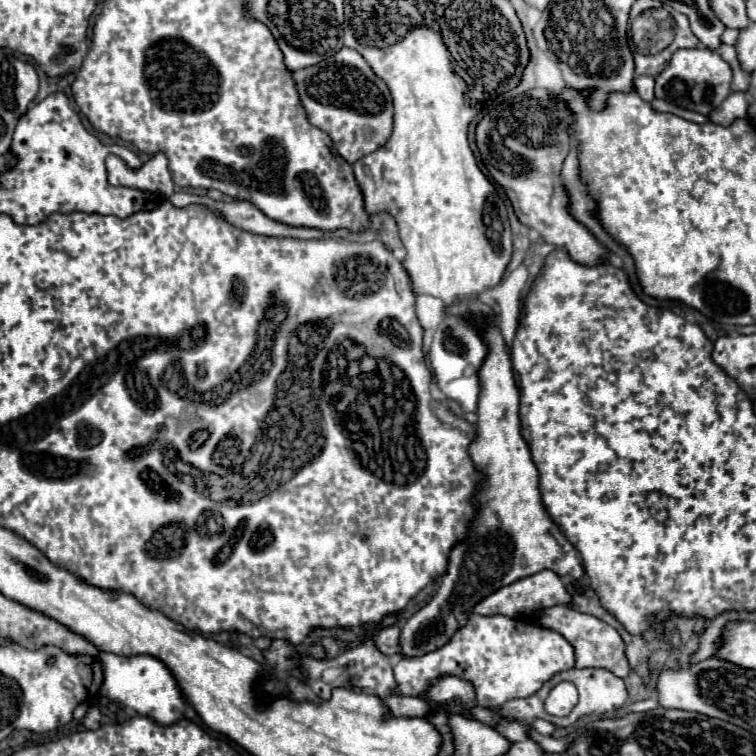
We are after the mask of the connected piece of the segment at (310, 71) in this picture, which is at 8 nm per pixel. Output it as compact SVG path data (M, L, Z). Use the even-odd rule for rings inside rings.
M343 47L319 65L293 73L309 121L323 129L347 163L383 147L393 131L393 103L387 85L355 49Z

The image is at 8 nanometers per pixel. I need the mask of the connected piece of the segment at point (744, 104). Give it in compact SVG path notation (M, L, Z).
M731 93L727 101L723 101L719 109L713 109L707 117L717 125L731 125L735 119L747 115L747 107L749 107L749 97L745 93Z

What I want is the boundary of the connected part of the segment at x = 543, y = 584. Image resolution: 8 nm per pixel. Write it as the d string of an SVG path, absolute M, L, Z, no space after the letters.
M543 569L531 577L523 577L507 587L501 587L499 591L495 591L493 595L485 597L475 609L473 613L479 615L505 615L505 617L527 617L539 609L547 609L547 607L555 607L555 605L569 605L571 603L571 595L563 583L563 579L549 571Z

